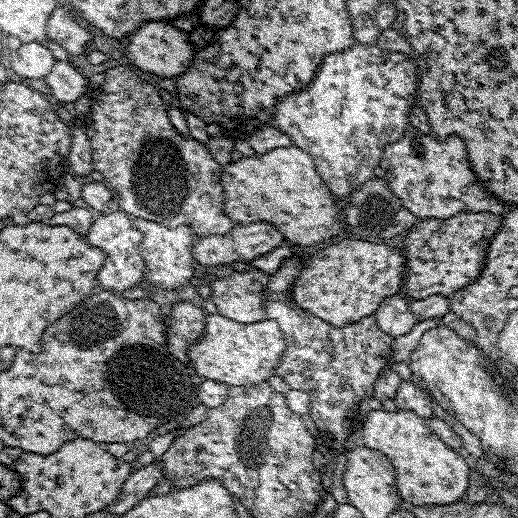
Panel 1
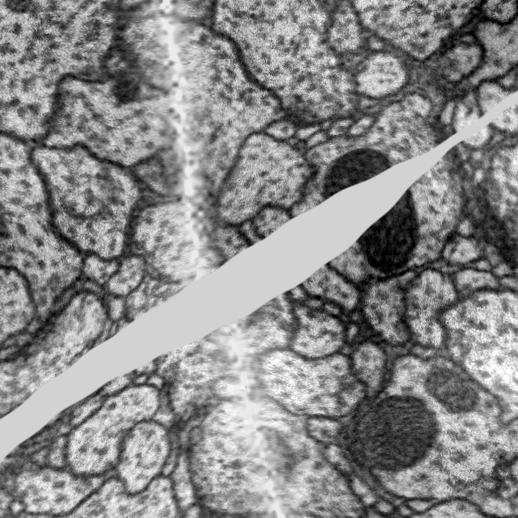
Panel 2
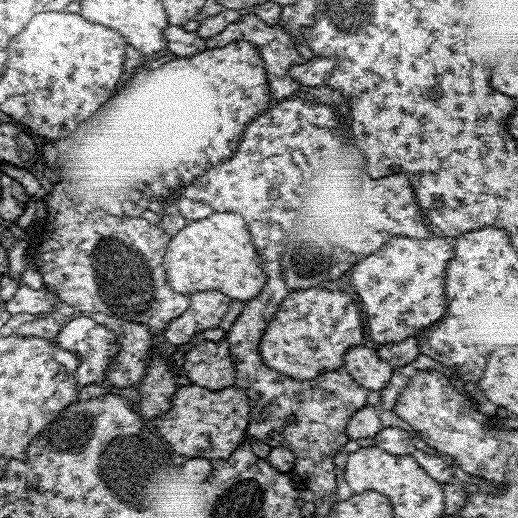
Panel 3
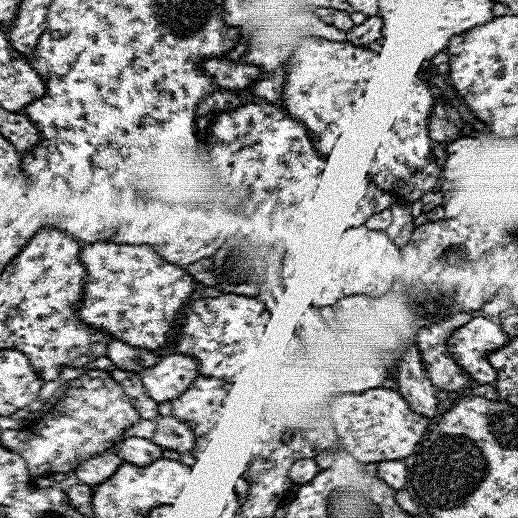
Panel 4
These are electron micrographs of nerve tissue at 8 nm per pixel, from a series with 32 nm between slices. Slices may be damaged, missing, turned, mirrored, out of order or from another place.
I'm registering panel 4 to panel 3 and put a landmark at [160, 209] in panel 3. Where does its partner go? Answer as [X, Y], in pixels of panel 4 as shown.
[409, 218]

